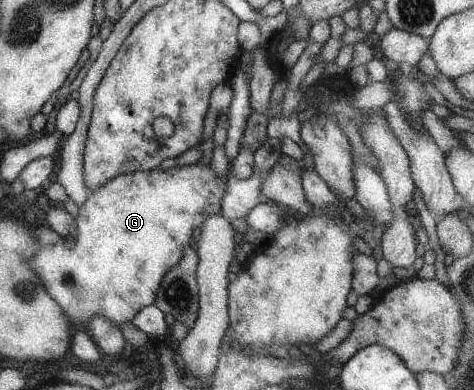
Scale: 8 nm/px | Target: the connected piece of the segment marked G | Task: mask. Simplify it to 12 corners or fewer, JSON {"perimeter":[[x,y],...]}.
{"perimeter":[[198,162],[117,176],[30,268],[74,328],[155,304],[228,182]]}

